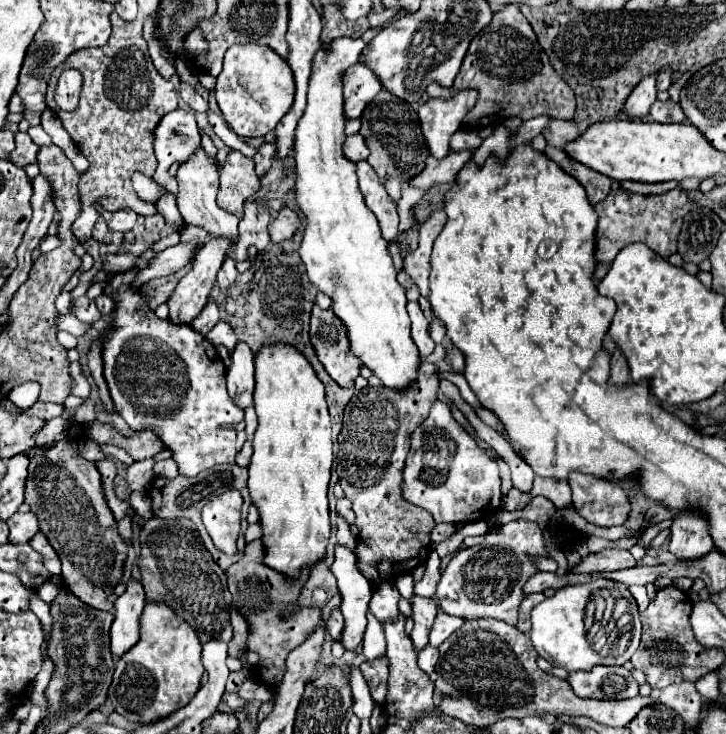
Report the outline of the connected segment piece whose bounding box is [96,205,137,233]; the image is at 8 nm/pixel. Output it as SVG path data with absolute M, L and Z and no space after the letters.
M96 205L96 209L103 215L103 219L107 221L107 225L109 225L111 231L127 233L129 229L133 229L135 219L137 219L137 213L133 209L121 209L121 211L115 211L115 213L109 213L109 211L104 210L100 205Z

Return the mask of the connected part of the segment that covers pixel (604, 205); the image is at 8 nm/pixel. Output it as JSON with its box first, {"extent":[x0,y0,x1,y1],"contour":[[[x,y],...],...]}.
{"extent":[593,183,695,283],"contour":[[[617,183],[615,191],[605,201],[599,201],[593,207],[595,213],[599,215],[599,225],[597,225],[597,233],[595,233],[597,267],[593,273],[593,281],[599,283],[605,277],[615,255],[629,243],[643,241],[649,249],[655,249],[661,257],[669,257],[669,255],[677,253],[677,235],[681,231],[683,217],[691,211],[691,205],[695,205],[695,203],[689,199],[689,193],[679,189],[679,187],[669,191],[669,193],[663,193],[663,195],[637,197],[635,193],[627,193]]]}

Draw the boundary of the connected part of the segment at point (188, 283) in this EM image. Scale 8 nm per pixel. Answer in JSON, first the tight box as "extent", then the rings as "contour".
{"extent":[167,237,233,325],"contour":[[[209,237],[201,249],[197,251],[197,257],[193,257],[193,265],[191,265],[191,271],[177,283],[177,289],[173,291],[173,295],[169,297],[167,301],[167,307],[169,307],[169,321],[171,323],[177,323],[177,325],[187,325],[191,323],[191,319],[195,319],[199,315],[199,311],[203,309],[203,305],[207,303],[209,299],[209,293],[211,293],[211,287],[217,279],[217,273],[223,265],[223,259],[229,255],[229,249],[231,249],[233,241],[225,241],[225,237]]]}

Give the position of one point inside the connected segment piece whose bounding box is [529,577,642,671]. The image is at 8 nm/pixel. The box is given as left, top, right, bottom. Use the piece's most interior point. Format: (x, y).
(558, 634)

